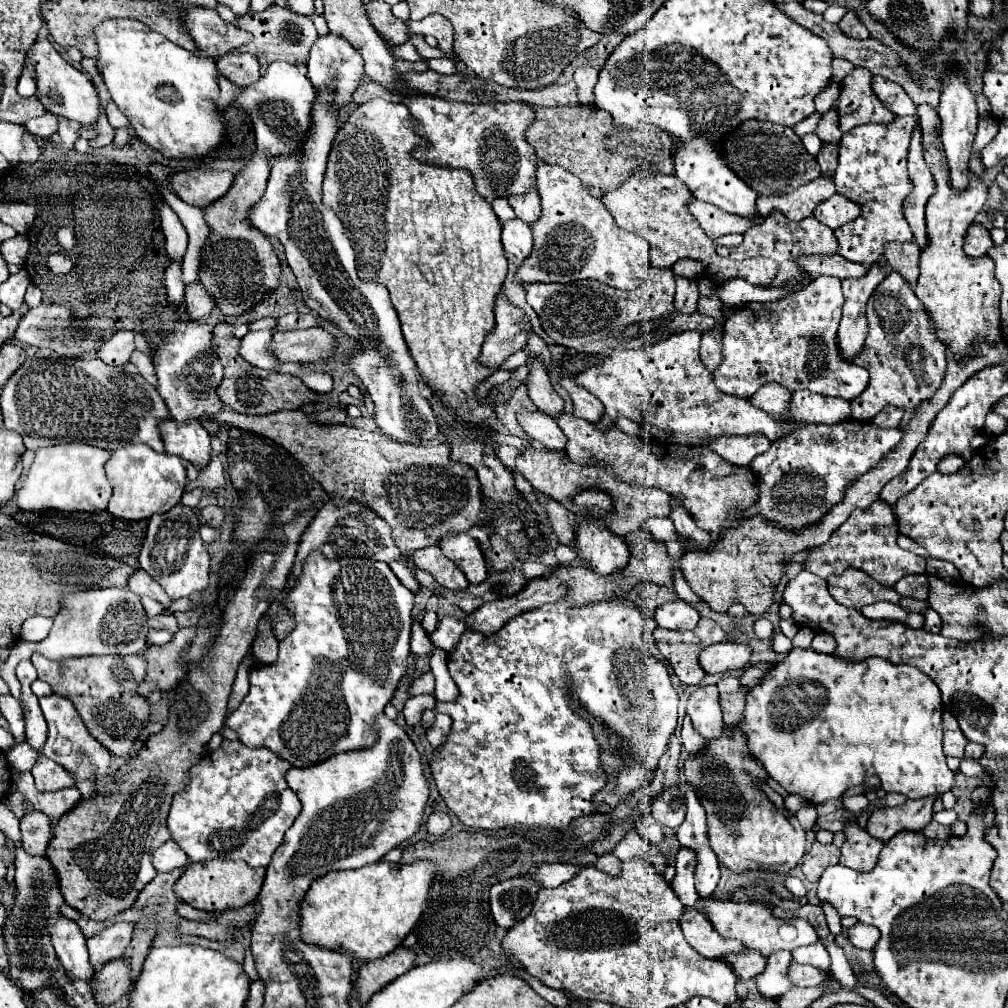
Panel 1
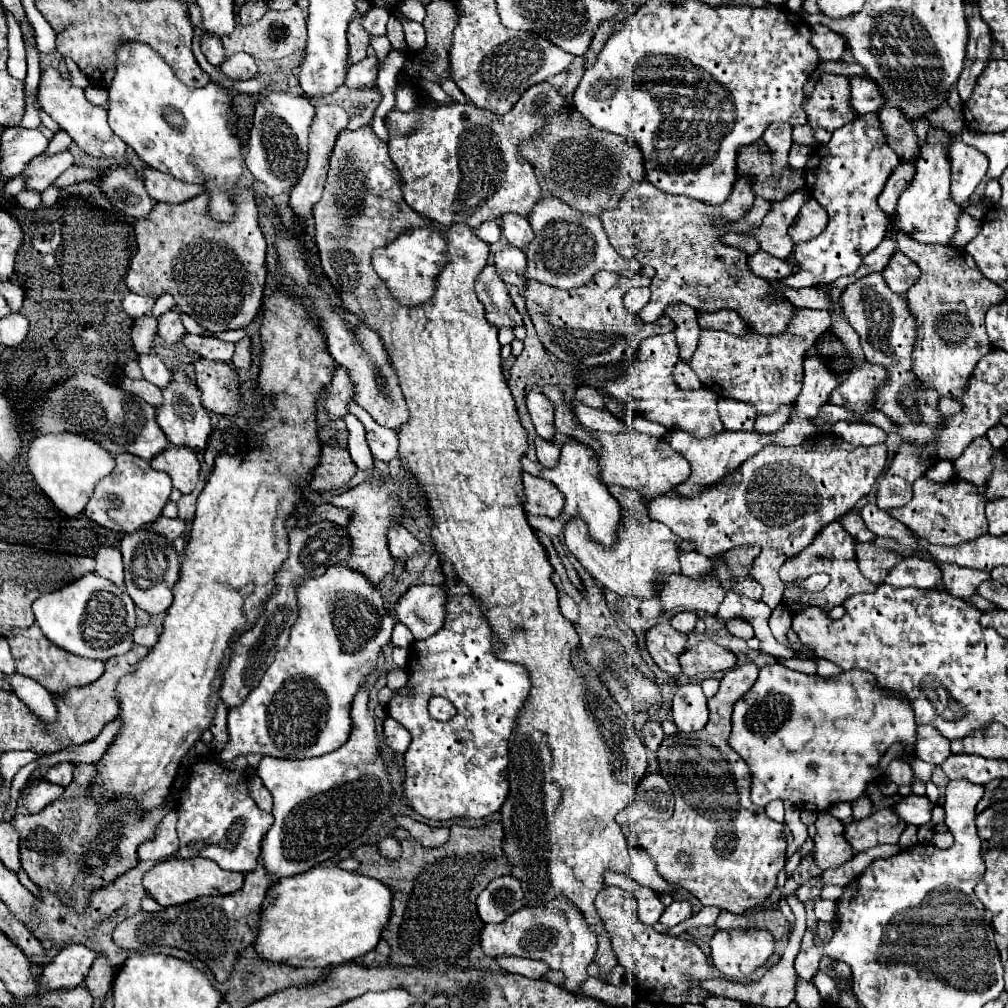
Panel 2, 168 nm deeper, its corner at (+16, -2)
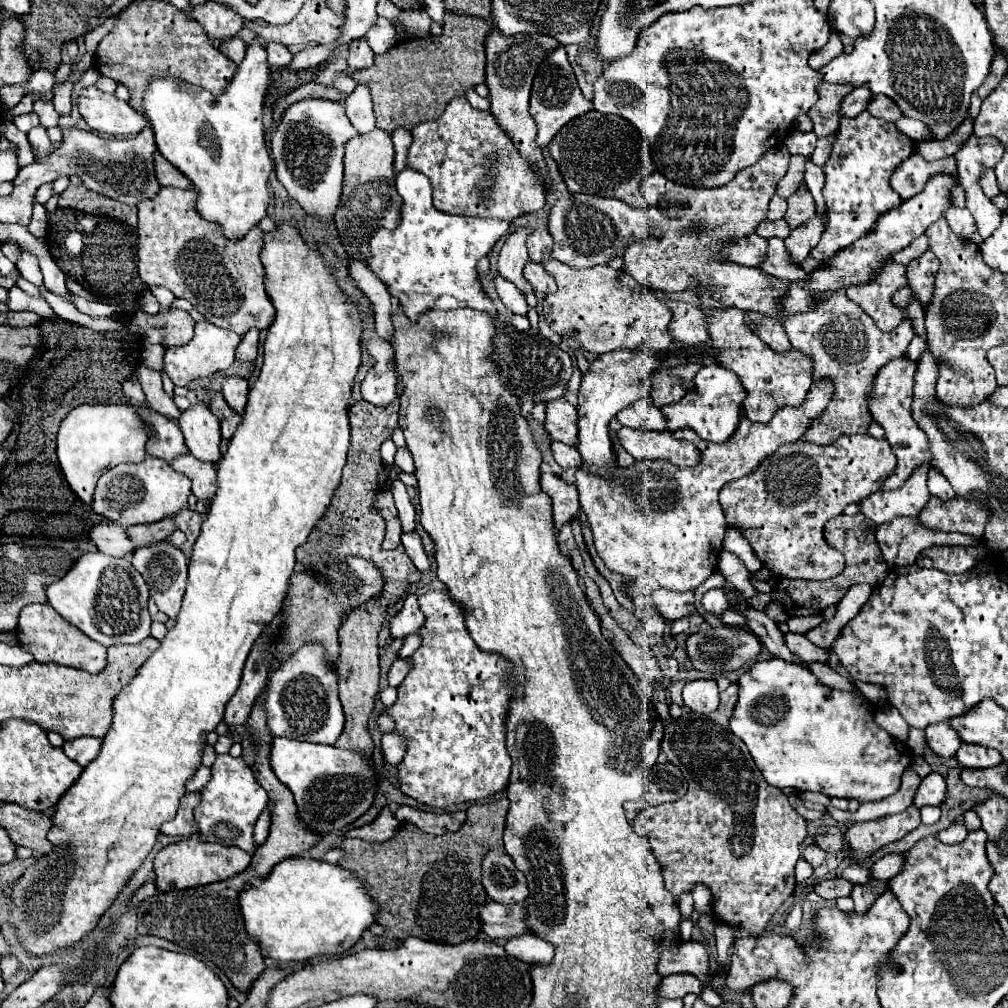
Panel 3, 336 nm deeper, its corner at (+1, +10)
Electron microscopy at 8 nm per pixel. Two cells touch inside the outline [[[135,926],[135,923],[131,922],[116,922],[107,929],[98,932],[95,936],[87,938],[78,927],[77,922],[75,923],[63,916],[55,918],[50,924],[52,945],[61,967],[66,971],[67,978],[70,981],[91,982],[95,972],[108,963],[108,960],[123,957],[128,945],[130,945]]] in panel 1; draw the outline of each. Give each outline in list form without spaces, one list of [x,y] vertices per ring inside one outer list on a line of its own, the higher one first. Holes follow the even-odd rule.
[[[60,916],[51,922],[50,930],[52,945],[67,978],[91,982],[96,970],[89,958],[87,937],[77,922]]]
[[[116,922],[95,936],[87,938],[89,958],[96,971],[108,963],[108,960],[123,957],[130,945],[135,926],[135,923],[131,922]]]

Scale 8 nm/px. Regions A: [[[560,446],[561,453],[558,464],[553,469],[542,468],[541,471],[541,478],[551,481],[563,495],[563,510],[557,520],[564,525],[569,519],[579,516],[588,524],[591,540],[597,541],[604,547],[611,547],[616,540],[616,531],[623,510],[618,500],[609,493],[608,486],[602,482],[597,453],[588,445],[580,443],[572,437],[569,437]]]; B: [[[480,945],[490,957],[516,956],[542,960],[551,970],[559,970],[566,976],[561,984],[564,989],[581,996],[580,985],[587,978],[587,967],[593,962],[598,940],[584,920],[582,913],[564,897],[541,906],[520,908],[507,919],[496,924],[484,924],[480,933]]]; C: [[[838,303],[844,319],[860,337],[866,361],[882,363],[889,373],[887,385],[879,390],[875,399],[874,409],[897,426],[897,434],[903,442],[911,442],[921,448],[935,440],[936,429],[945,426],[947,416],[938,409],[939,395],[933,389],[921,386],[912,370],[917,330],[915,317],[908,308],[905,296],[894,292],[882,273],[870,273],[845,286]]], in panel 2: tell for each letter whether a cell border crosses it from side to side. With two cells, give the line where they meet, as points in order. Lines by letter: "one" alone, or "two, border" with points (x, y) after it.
A: one
B: one
C: one

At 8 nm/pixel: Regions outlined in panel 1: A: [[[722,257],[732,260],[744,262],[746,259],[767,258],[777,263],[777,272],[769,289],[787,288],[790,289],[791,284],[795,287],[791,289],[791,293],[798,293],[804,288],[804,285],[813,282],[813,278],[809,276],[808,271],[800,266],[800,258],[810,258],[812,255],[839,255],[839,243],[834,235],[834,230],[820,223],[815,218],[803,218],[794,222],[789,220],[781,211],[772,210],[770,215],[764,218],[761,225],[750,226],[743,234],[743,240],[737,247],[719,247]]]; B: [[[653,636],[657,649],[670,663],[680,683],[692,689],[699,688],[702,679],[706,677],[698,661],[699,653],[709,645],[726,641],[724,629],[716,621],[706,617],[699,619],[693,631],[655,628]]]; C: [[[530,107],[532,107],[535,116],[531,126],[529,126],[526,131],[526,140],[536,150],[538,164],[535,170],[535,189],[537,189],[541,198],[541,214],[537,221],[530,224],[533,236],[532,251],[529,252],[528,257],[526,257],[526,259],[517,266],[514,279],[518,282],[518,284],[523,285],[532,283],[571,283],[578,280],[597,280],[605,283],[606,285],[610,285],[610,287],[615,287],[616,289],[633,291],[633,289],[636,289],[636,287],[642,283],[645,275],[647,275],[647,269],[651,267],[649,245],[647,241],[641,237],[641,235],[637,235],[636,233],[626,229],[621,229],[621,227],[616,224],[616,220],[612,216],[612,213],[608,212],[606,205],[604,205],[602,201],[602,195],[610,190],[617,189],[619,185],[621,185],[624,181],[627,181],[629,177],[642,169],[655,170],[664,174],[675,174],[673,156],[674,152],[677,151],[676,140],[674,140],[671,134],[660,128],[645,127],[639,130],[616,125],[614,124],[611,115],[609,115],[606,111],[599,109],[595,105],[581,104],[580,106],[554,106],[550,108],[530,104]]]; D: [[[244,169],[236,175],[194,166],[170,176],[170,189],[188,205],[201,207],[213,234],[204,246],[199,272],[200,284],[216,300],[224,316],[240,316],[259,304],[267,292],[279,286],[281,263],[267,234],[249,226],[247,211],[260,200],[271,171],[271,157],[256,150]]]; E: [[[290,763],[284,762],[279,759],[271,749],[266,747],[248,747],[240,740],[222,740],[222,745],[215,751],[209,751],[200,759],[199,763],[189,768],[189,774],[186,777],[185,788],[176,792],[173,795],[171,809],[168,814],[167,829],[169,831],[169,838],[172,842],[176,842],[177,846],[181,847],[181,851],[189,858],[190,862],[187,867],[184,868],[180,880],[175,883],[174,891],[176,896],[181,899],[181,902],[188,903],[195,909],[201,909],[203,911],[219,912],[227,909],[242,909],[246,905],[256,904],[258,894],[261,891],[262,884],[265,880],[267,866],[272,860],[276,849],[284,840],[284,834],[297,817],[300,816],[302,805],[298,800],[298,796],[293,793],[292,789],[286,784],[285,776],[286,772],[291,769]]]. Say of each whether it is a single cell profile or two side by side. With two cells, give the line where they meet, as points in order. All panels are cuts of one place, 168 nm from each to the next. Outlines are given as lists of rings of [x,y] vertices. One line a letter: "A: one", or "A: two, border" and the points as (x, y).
A: one
B: one
C: two, border (538, 162), (559, 164), (575, 174), (582, 186), (592, 195), (601, 198)
D: two, border (235, 175), (233, 183), (226, 193), (202, 209)
E: two, border (190, 861), (207, 861), (211, 858), (240, 859), (249, 866), (263, 866), (266, 868)

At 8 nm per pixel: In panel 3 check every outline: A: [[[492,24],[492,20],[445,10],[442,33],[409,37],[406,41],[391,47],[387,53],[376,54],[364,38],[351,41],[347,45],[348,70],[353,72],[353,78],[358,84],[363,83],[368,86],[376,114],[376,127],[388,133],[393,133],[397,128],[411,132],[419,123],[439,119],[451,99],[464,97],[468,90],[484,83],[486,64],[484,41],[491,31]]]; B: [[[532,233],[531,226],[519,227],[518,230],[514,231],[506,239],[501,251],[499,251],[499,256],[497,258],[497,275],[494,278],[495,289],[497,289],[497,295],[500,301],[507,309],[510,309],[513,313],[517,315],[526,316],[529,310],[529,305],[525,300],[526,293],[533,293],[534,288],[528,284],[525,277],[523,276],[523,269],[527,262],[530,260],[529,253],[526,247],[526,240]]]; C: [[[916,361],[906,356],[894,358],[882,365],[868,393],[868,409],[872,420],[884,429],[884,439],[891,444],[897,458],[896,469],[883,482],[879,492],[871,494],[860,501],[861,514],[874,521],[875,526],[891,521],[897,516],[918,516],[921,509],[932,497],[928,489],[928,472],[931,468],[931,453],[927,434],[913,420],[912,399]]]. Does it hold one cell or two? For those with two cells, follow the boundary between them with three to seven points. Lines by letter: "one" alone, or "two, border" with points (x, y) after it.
A: two, border (375, 53), (373, 55), (373, 62), (369, 66), (353, 72)
B: two, border (497, 274), (510, 281), (524, 294)
C: two, border (929, 464), (919, 464), (898, 487), (891, 490), (880, 490)

